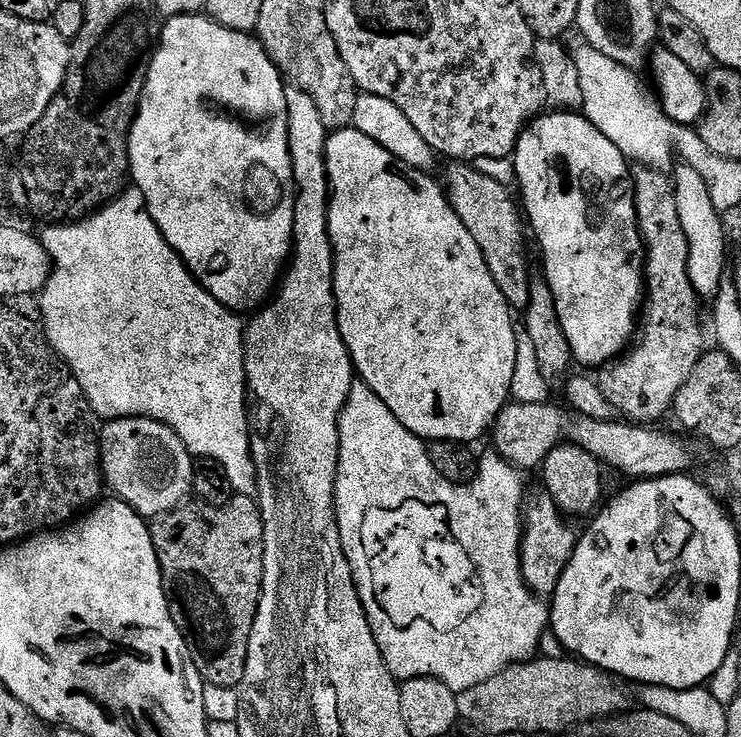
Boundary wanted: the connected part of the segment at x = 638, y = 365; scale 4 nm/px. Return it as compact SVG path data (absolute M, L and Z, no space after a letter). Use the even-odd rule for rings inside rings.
M643 166L634 172L636 225L644 239L646 253L646 299L634 346L611 364L603 365L598 375L606 402L610 402L625 421L641 426L651 425L651 420L660 420L673 411L678 390L706 351L704 328L700 325L702 300L690 282L688 243L674 202L674 183L664 175L661 169Z

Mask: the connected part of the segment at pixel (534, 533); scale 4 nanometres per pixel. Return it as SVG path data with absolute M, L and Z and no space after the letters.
M539 494L527 501L526 507L523 509L524 517L524 536L520 540L520 569L524 575L524 582L532 589L535 595L541 598L551 597L552 591L558 586L558 578L562 578L562 570L566 570L566 566L570 562L572 552L576 548L578 539L577 529L572 529L569 521L566 519L560 507L553 502L547 494Z

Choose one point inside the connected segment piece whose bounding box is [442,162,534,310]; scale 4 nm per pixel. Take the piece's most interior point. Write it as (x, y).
(487, 208)

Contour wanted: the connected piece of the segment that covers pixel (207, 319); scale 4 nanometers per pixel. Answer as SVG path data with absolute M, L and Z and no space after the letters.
M134 186L125 187L124 191L116 197L115 200L109 200L107 204L103 205L98 211L92 213L88 217L84 217L79 222L58 222L47 225L43 234L40 234L40 241L44 249L48 252L53 262L52 277L48 279L48 284L44 291L39 293L38 301L40 300L40 312L44 315L42 319L42 328L48 337L48 343L52 345L53 352L68 365L72 375L75 376L78 386L82 386L82 390L86 394L86 398L90 402L93 413L97 417L101 416L101 421L107 422L109 420L125 420L128 416L145 416L147 420L157 420L166 426L170 426L170 430L174 430L178 434L178 438L182 438L182 442L186 446L186 450L194 458L203 458L206 460L213 460L218 462L226 470L226 475L230 478L230 486L233 493L241 496L252 496L256 490L256 467L252 461L252 447L250 446L251 434L248 433L248 418L250 415L249 409L246 407L246 397L249 395L248 379L246 378L246 370L244 369L244 329L246 327L245 321L241 319L237 313L232 312L226 306L222 306L222 302L218 302L218 298L211 296L203 286L192 277L192 272L186 265L184 259L177 254L170 246L170 242L166 242L166 238L162 234L162 230L158 230L158 226L154 222L154 218L150 218L150 210L146 206L146 198L142 198L142 190L138 190Z

